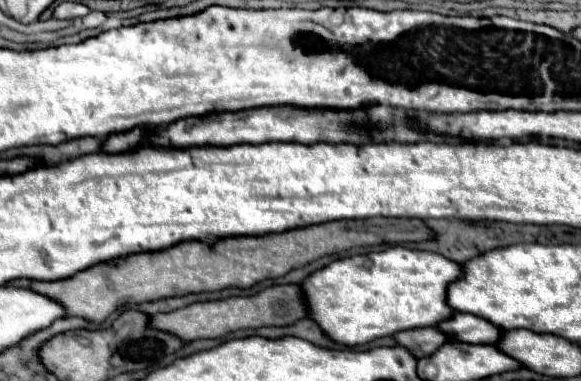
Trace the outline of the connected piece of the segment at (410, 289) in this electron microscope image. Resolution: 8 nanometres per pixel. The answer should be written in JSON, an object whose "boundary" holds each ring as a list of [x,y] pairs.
{"boundary":[[[390,247],[380,253],[332,261],[328,267],[302,281],[300,287],[306,293],[310,317],[334,341],[354,347],[450,319],[454,313],[448,311],[444,297],[448,295],[448,285],[452,285],[456,277],[460,277],[460,263],[450,261],[444,255]]]}

